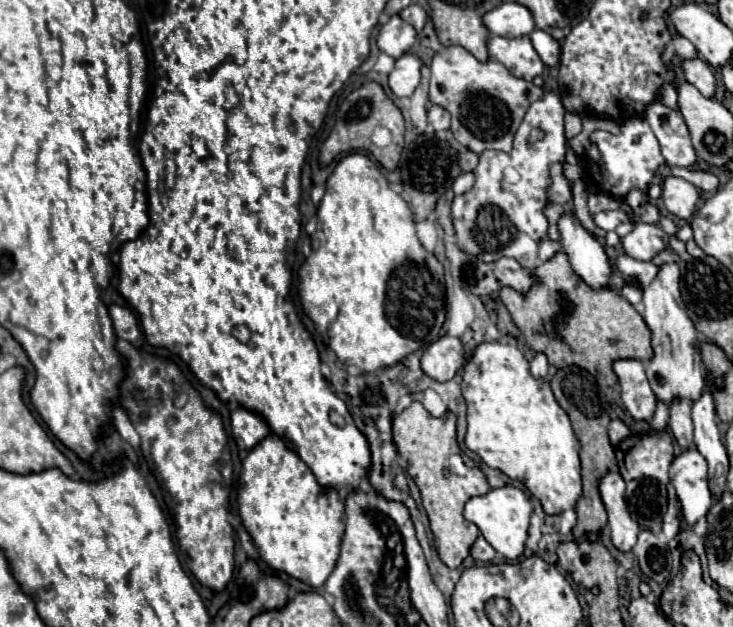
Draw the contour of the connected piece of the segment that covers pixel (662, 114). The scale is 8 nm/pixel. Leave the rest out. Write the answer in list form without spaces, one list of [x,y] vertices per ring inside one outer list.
[[[654,102],[644,112],[644,118],[654,130],[660,142],[660,148],[662,148],[662,156],[666,158],[666,164],[670,168],[672,166],[684,166],[684,168],[694,166],[696,152],[692,148],[686,122],[682,120],[678,112],[666,108],[662,102]]]

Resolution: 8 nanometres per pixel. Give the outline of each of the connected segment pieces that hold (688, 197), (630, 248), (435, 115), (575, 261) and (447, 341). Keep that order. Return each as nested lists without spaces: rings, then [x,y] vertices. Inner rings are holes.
[[[676,176],[664,178],[662,202],[670,214],[678,218],[690,218],[696,208],[698,198],[700,198],[698,188],[692,182],[684,178],[676,178]]]
[[[636,224],[634,230],[622,238],[622,248],[636,260],[650,262],[658,252],[668,248],[670,236],[654,224]]]
[[[432,104],[428,110],[428,122],[436,130],[448,130],[450,128],[450,114],[444,108],[438,108],[438,104]]]
[[[564,214],[558,228],[562,234],[562,248],[568,254],[574,272],[590,288],[612,288],[612,264],[596,236],[586,232],[572,214]]]
[[[442,336],[434,344],[428,346],[428,350],[422,356],[422,370],[436,378],[438,382],[452,380],[456,372],[464,366],[464,346],[460,338],[454,336]]]

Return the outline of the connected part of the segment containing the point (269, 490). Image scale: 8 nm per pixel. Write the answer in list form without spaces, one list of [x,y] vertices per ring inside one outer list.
[[[274,432],[258,442],[242,464],[238,506],[244,528],[272,570],[286,572],[312,588],[326,582],[340,554],[344,502],[334,488],[320,486],[302,458]]]

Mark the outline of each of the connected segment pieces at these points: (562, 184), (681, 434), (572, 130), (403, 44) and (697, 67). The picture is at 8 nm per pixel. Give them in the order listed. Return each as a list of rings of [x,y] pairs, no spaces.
[[[554,164],[550,174],[552,174],[552,186],[548,188],[548,200],[556,204],[568,204],[572,198],[572,188],[564,176],[562,164]]]
[[[674,398],[670,402],[670,432],[682,448],[692,448],[692,402],[686,398]]]
[[[566,114],[564,126],[566,126],[566,138],[572,138],[572,136],[580,134],[580,130],[582,130],[582,118],[578,114]]]
[[[398,14],[390,16],[390,20],[380,28],[378,34],[378,48],[392,58],[400,58],[406,54],[416,42],[414,26],[406,24]]]
[[[700,58],[684,60],[682,62],[682,70],[684,70],[686,80],[690,84],[694,84],[706,98],[714,98],[714,92],[716,92],[716,76],[714,76],[710,64],[706,64]]]

